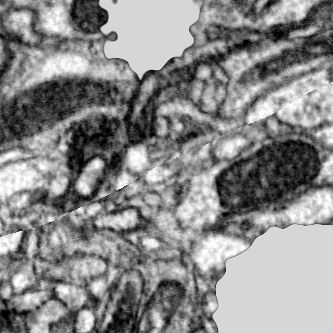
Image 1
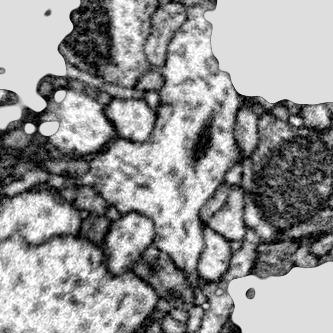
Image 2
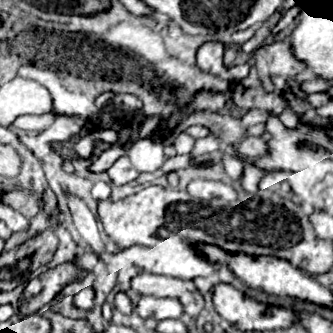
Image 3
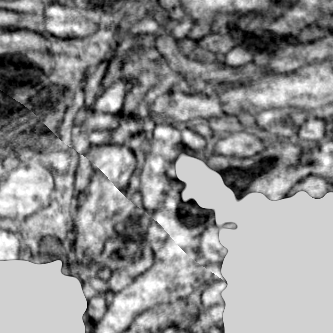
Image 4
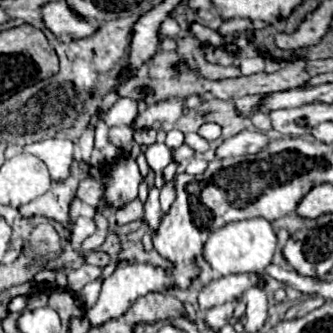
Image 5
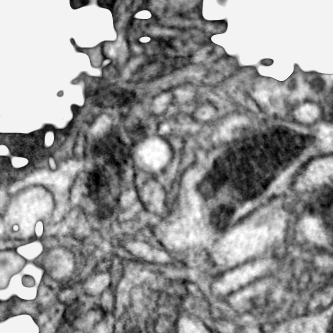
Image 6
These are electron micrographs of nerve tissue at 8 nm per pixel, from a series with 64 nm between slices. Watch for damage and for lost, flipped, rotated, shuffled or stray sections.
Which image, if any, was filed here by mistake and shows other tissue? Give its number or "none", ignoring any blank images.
2

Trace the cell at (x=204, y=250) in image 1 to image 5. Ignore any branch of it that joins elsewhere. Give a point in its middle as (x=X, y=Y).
(x=251, y=246)

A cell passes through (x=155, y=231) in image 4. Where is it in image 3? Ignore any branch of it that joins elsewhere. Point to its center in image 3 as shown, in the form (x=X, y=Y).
(x=122, y=171)

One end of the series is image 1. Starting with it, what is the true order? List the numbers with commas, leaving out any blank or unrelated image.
1, 3, 6, 5, 4

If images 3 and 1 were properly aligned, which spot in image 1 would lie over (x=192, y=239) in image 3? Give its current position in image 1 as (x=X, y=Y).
(x=241, y=221)

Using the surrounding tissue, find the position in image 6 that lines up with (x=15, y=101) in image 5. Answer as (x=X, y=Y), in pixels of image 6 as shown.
(x=8, y=138)

